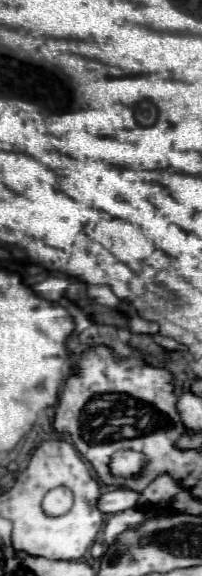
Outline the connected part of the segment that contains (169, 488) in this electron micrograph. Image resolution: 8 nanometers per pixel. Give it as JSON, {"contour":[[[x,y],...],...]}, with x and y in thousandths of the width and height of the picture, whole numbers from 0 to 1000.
{"contour":[[[792,825],[782,832],[762,832],[683,863],[683,880],[822,880],[832,870],[891,856],[901,845],[881,845],[881,839],[861,839],[861,832],[842,832],[842,825]]]}

